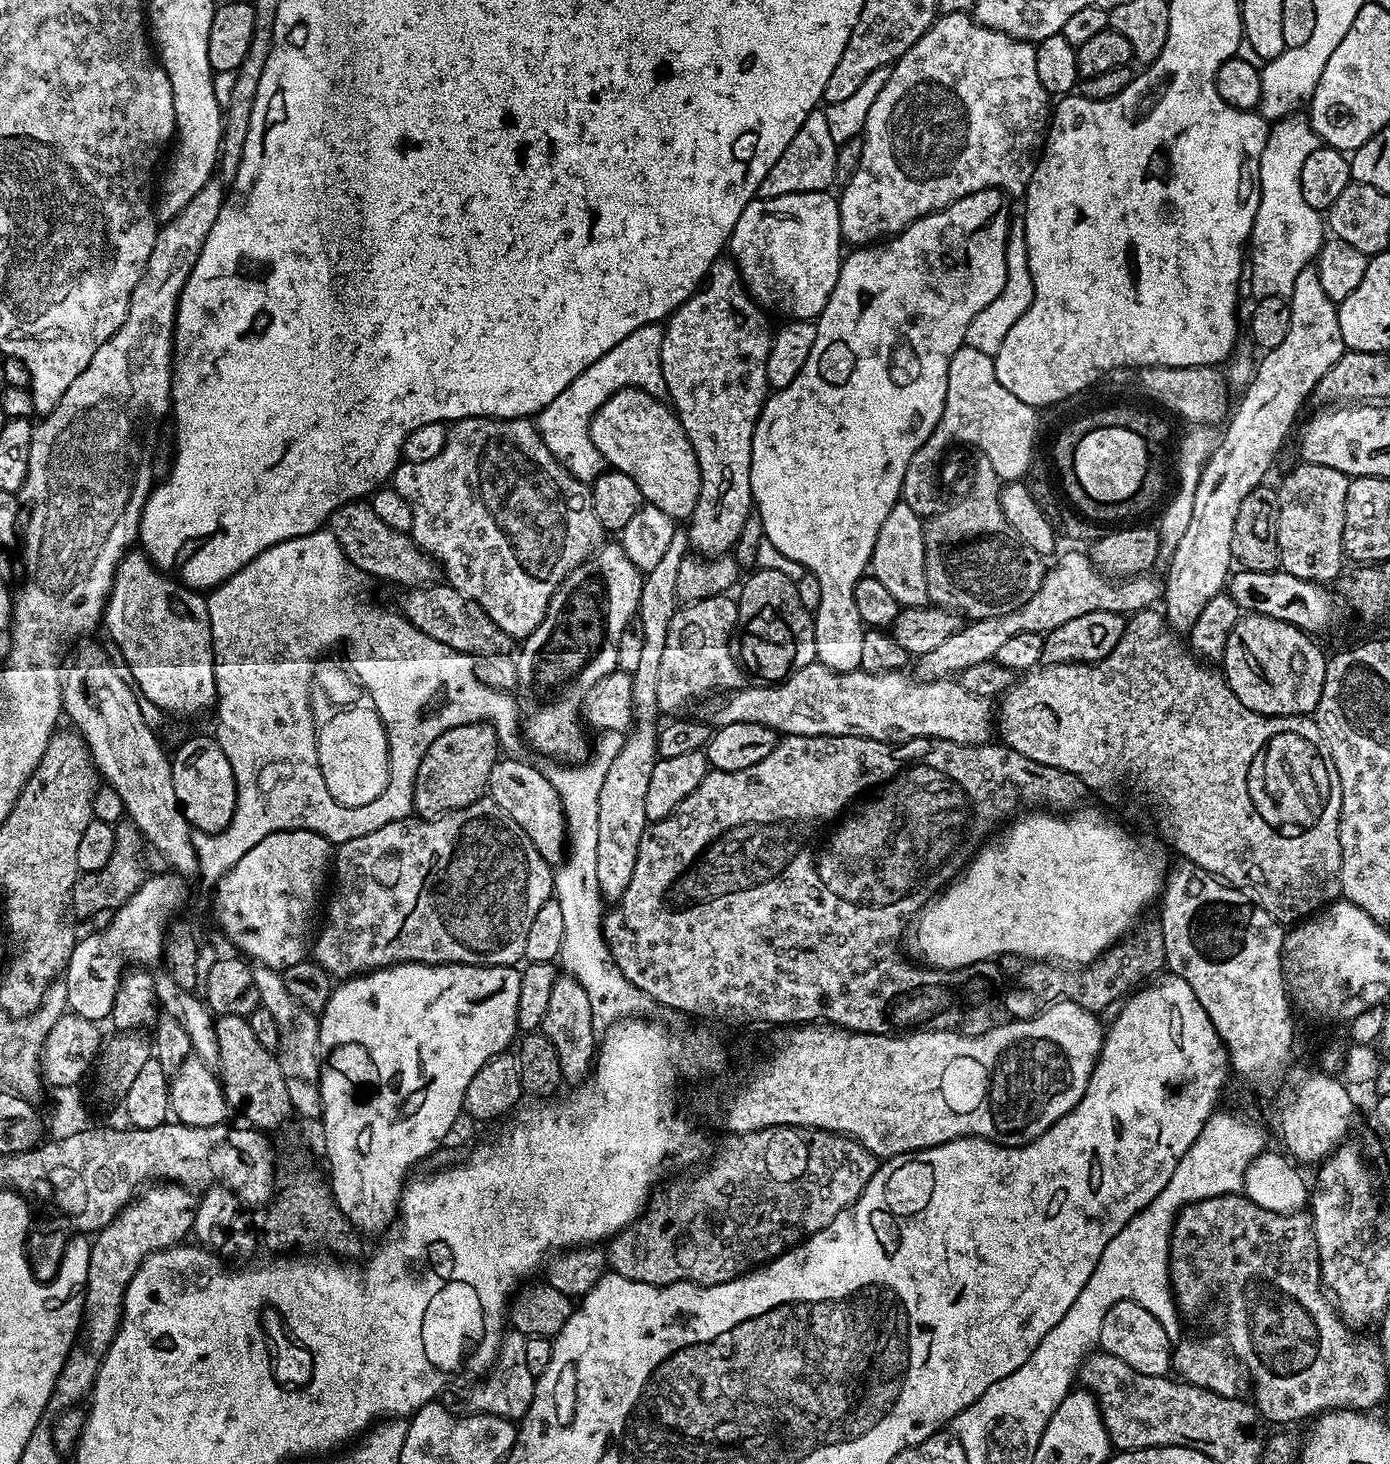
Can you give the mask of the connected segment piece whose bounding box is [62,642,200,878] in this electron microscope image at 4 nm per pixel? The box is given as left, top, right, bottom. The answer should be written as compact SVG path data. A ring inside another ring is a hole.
M80 642L75 645L76 653L72 656L72 661L65 663L62 668L62 702L64 703L63 715L65 717L68 716L73 720L75 731L79 732L81 736L84 738L85 744L88 746L89 752L92 753L92 762L96 766L97 773L101 777L104 776L107 782L107 785L118 794L118 798L122 798L122 802L124 803L124 811L126 813L127 819L131 821L131 823L135 824L136 829L139 830L144 836L145 841L149 845L152 844L157 848L158 851L164 855L164 860L169 869L171 871L185 877L191 878L192 875L197 875L200 872L200 863L198 862L198 854L194 850L194 842L192 841L193 827L188 823L188 819L184 817L184 811L180 809L180 803L178 802L178 794L174 794L174 778L172 777L172 761L170 759L169 753L164 753L164 748L160 745L160 740L156 737L157 733L153 728L146 722L146 718L142 718L142 710L138 706L138 702L141 697L137 695L134 691L133 685L129 683L129 681L124 680L120 676L120 668L117 665L112 665L110 661L108 661L108 656L103 652L102 649L99 648L96 644L84 644L88 642Z

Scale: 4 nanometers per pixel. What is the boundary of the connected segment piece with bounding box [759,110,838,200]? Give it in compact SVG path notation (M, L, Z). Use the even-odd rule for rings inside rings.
M823 111L811 112L798 126L798 134L790 138L790 146L782 150L782 158L774 162L770 174L762 182L759 195L763 199L769 200L782 194L794 194L795 192L823 192L831 189L832 180L837 179L836 175L836 154L838 145L830 135Z

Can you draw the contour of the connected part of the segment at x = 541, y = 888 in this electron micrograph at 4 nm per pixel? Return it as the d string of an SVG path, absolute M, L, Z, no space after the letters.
M491 798L475 800L470 806L446 812L443 816L417 818L410 815L398 822L386 822L386 826L380 827L379 830L362 834L362 838L350 838L335 849L334 876L335 872L336 889L332 892L332 901L328 904L324 925L321 928L319 925L310 948L311 955L333 978L362 976L366 972L376 972L379 968L389 968L392 964L519 965L525 959L528 941L534 935L538 910L542 910L542 906L549 903L554 896L553 869L538 854L538 850L534 850L534 842L530 842L526 830L522 830L522 826L518 826L518 822L514 822L514 818L510 818L510 814L506 814L506 810L502 810L502 806L498 806Z

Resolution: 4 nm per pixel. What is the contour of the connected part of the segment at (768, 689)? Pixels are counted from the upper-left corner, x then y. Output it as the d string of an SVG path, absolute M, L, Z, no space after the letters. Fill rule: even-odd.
M813 662L805 666L802 670L798 670L797 672L793 672L791 676L786 680L776 682L768 682L763 686L756 686L760 688L751 688L751 686L745 686L743 688L737 688L731 694L725 695L723 697L724 700L720 705L716 708L716 721L717 725L722 724L733 724L734 722L754 722L755 724L761 724L762 726L766 726L767 728L772 728L777 734L783 734L784 736L861 736L862 738L866 738L867 740L887 740L889 742L903 742L906 740L916 740L920 736L924 736L927 740L949 740L950 742L954 742L955 744L986 744L989 743L993 739L994 736L994 704L989 697L979 696L978 694L970 694L970 690L962 690L962 686L955 679L949 678L947 680L935 680L934 682L926 682L925 680L917 680L915 678L909 678L907 680L907 675L904 672L883 672L882 674L870 674L869 672L855 671L855 672L835 672L834 670L830 670L826 665Z

